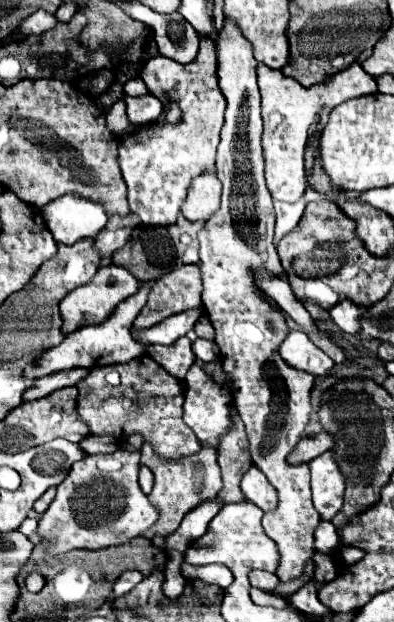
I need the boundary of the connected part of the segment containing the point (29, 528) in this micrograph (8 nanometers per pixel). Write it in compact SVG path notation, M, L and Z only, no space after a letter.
M28 516L18 530L20 530L22 534L26 534L34 544L38 544L38 542L40 542L40 536L36 534L36 526L38 526L38 518L36 518L36 516Z

